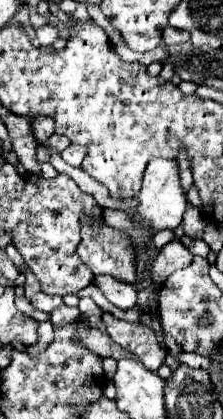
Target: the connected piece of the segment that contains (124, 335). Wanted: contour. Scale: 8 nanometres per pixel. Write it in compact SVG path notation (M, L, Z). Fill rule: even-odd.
M103 313L103 323L111 339L127 347L133 355L137 355L149 371L157 371L163 365L167 357L167 349L157 341L157 335L151 327L143 323L117 319L111 313Z

